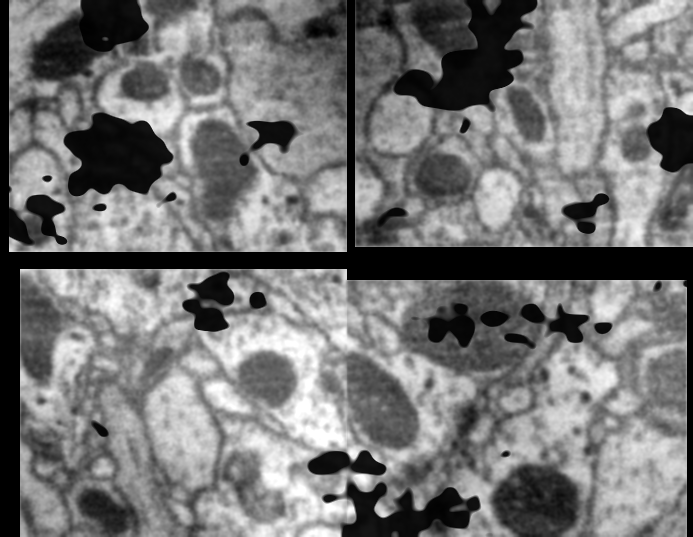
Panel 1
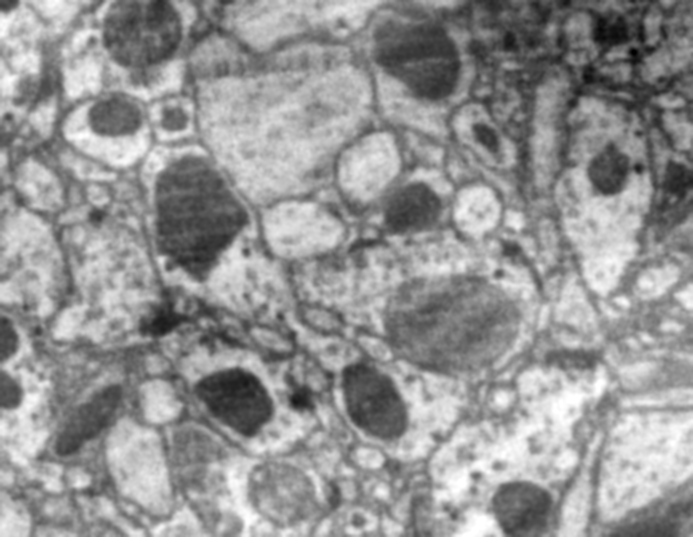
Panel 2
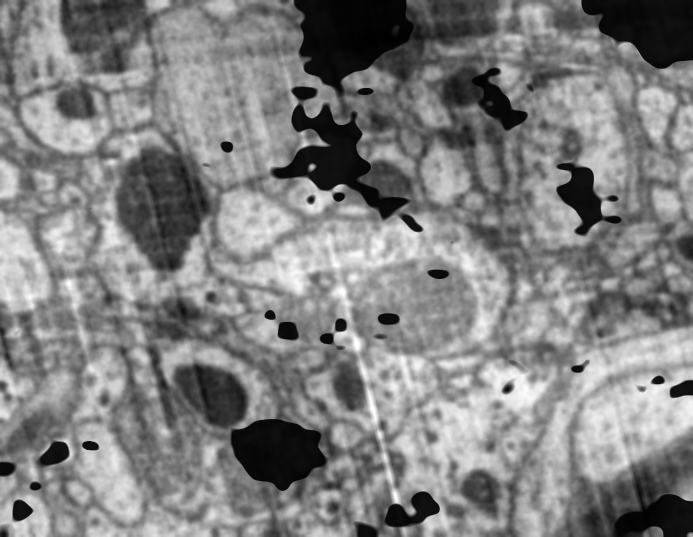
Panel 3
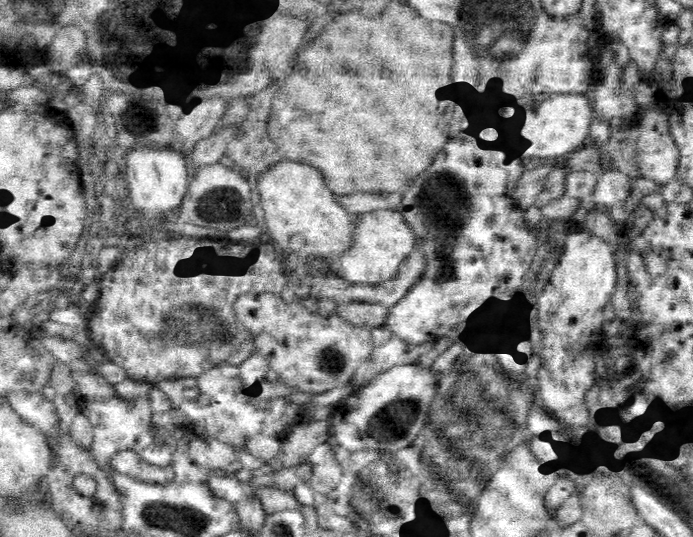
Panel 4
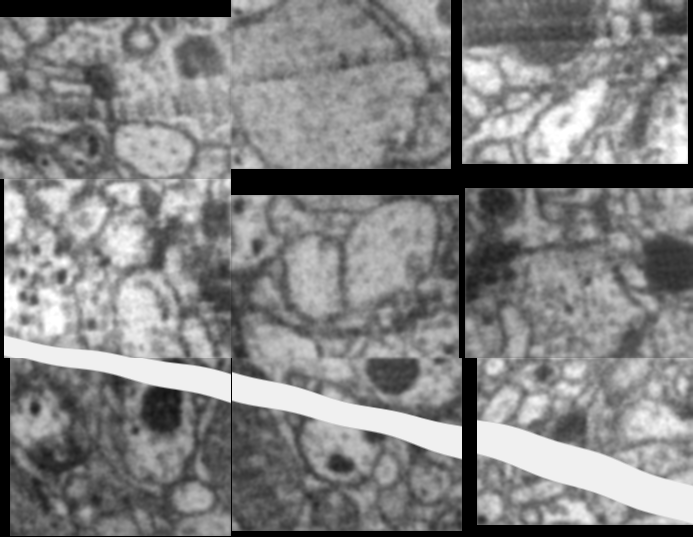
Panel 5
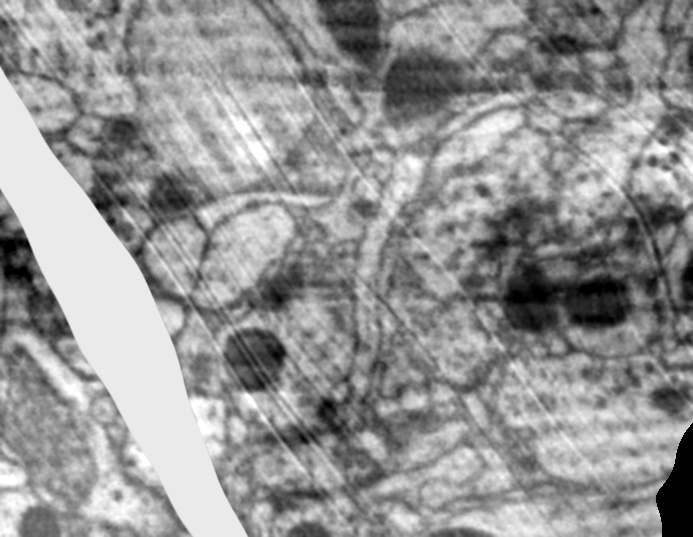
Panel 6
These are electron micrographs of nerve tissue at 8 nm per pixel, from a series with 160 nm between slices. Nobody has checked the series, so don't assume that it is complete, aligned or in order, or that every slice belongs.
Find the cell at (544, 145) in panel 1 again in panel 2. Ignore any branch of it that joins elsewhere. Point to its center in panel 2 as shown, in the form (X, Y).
(471, 124)

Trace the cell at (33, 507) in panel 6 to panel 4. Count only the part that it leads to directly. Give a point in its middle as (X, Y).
(510, 511)

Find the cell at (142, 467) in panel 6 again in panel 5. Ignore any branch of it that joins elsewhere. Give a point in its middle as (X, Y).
(335, 449)

